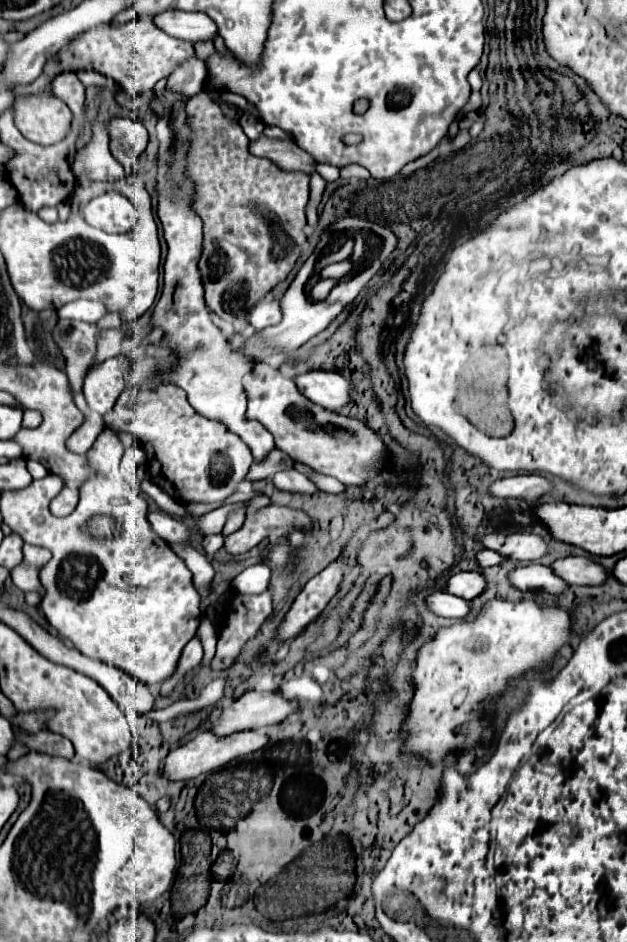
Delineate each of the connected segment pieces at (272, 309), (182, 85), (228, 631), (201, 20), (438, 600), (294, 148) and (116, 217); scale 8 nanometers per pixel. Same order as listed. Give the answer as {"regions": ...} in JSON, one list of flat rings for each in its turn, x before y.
{"regions":[[[263,298,259,302,259,306,253,308,251,316,249,316,249,322,253,328,257,330,263,330,271,324,279,324,283,318,281,314,281,308,279,308,279,300,269,300,269,298]],[[191,58,189,62,185,62,183,66,179,66,169,76,167,88,179,90,179,92,183,92,187,96,193,96,193,94,199,94,203,90,205,76,207,76,205,62,201,62,199,58]],[[271,590,259,596,233,594,229,600,229,610,231,612,227,612,225,622,217,632,217,654,211,662,213,670,231,668,245,644,257,636,257,632,273,612]],[[171,10,171,12,163,12,159,14,159,18,155,16,153,22,163,28,167,34,171,34,173,38,179,40,187,40,191,44,197,42,207,42,207,40,215,40,215,36,219,34,215,22,201,12,181,12,181,10]],[[435,592,427,598,429,608,437,614,437,616,445,616,445,618,465,618,471,612,471,602,467,602,465,598,459,598,455,594,447,594,447,592]],[[261,136,257,142,249,144,249,150,251,154,263,156,275,162,281,170,289,172,313,174,317,166,317,162,305,150,301,150,293,140,271,140,267,136]],[[105,192,81,204,81,214,87,224,103,232,127,232,137,220,137,210,125,194]]]}

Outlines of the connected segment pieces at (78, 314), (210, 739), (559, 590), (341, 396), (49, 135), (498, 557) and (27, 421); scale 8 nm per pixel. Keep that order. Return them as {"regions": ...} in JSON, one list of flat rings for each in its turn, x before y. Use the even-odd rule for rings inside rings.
{"regions":[[[75,300,65,304,59,310,59,318,83,320,83,322,99,322,107,314,107,308,95,300]],[[205,730,199,736,195,736,191,742,169,752,167,760,163,762,163,776,167,776,169,780,191,780,191,778,197,778,199,774,217,770,217,768,233,762,239,756,245,756,249,752,259,750,267,742,269,742,267,734,253,732,253,730,241,730,235,734,227,734,227,736,217,736,217,734,211,734,211,730]],[[531,564,517,568,511,576,511,582,519,586,523,592,543,592,543,594,563,594,569,590,569,586,551,570,551,566,543,564]],[[311,370,297,376,297,388,313,402,325,406,327,410,345,408,353,398,353,382,341,372]],[[49,86,43,94,25,94,15,104,15,124,19,132,41,146,51,146,61,142,73,122,73,114,61,102,45,102],[57,104,57,106,55,106]],[[481,550,481,552,477,554,477,564,479,564,481,568,497,566,497,564,501,564,503,560,507,560,507,558,503,558,503,554,495,554,495,550]],[[25,410,25,414,23,414,23,426,25,428,37,428,37,426,41,426,41,422,43,422,43,414,39,412,39,410]]]}

